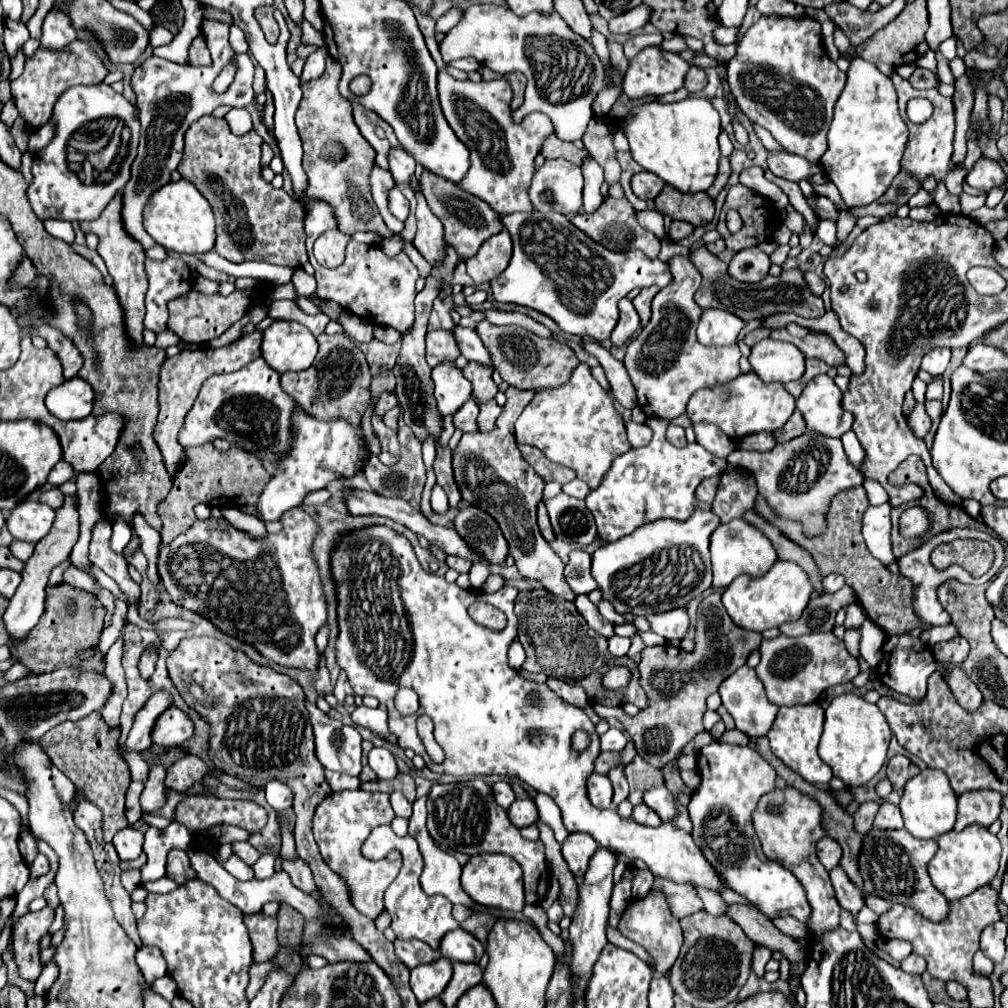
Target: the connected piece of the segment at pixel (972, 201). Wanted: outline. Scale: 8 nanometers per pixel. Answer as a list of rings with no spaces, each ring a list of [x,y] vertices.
[[[961,194],[959,200],[961,200],[961,214],[965,214],[965,216],[969,216],[973,210],[985,206],[985,194],[979,194],[979,196]]]

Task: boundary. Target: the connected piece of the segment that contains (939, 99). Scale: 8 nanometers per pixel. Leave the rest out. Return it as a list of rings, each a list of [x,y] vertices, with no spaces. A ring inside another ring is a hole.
[[[893,74],[891,80],[893,80],[895,90],[897,90],[897,96],[899,96],[899,112],[901,112],[901,118],[905,120],[905,124],[909,128],[909,144],[907,144],[907,152],[903,156],[903,168],[907,168],[917,180],[923,180],[923,178],[927,178],[931,174],[937,180],[945,178],[947,172],[949,172],[949,160],[951,160],[951,154],[953,154],[953,134],[955,134],[955,108],[953,108],[953,100],[939,94],[939,79],[937,80],[937,86],[931,88],[931,90],[915,90],[909,84],[909,80],[901,78],[899,74]],[[915,96],[927,98],[933,104],[933,116],[925,124],[913,124],[907,118],[907,114],[905,114],[907,102],[911,98],[915,98]]]

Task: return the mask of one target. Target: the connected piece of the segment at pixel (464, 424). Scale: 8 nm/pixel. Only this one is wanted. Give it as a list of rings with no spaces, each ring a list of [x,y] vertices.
[[[469,400],[463,404],[463,408],[459,408],[457,414],[453,414],[453,422],[455,422],[455,428],[461,428],[463,432],[473,432],[473,430],[479,430],[477,428],[477,414],[479,414],[479,406]]]

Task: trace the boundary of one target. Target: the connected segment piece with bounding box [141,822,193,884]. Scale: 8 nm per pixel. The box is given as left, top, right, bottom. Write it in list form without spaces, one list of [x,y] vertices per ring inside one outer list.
[[[171,822],[167,828],[149,828],[145,832],[143,852],[147,854],[147,864],[141,868],[143,884],[149,880],[157,880],[165,876],[165,860],[171,848],[191,848],[193,834],[179,822]]]

